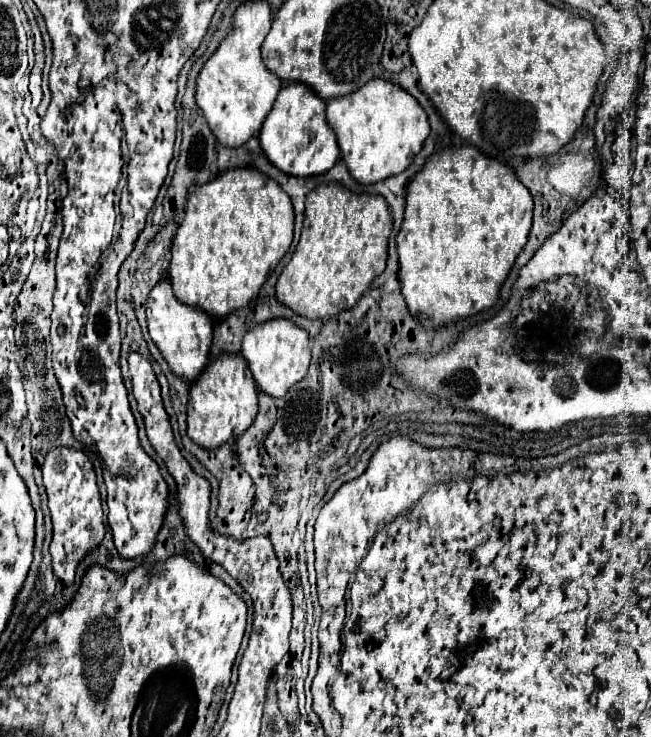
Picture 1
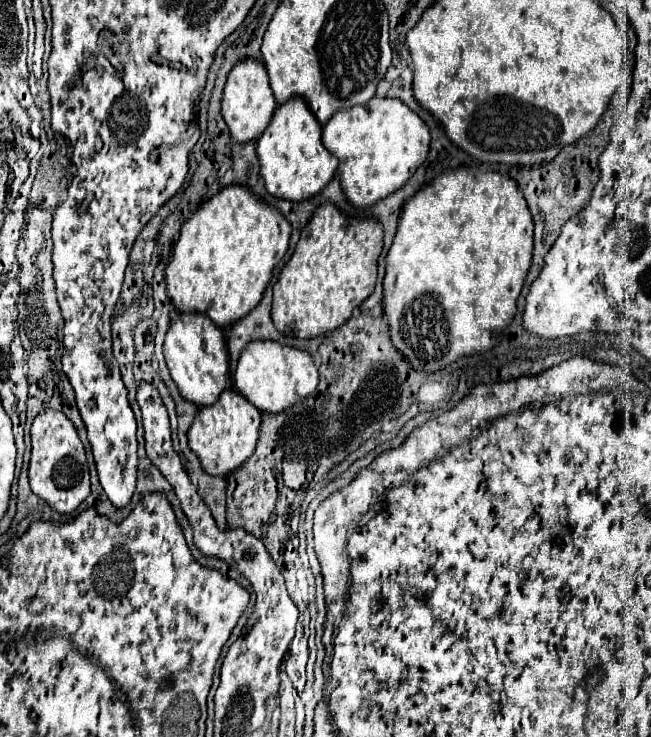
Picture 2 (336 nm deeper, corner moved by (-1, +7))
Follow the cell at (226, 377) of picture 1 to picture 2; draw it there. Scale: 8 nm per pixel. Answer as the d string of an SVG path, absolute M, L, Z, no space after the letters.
M225 389L217 403L213 403L211 407L201 407L195 415L195 421L187 433L189 447L209 475L227 477L229 471L239 469L253 455L255 443L259 439L259 425L261 411L235 389Z

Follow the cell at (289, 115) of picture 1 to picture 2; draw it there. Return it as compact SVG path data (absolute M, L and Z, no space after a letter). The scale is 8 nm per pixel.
M301 97L279 105L269 127L257 141L261 177L269 195L287 201L307 201L315 197L335 175L337 159L321 143L321 123L311 115Z

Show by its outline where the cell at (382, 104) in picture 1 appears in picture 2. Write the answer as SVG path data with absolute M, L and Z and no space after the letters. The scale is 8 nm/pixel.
M373 97L365 105L339 111L339 115L333 115L323 127L323 145L339 159L337 175L341 189L357 209L371 207L403 187L423 159L427 159L429 141L427 125L419 115L405 103L399 103L399 99L389 97Z

